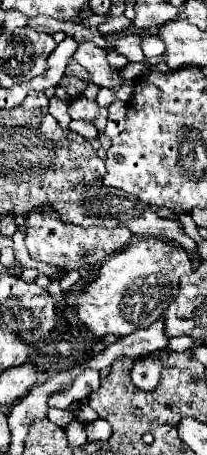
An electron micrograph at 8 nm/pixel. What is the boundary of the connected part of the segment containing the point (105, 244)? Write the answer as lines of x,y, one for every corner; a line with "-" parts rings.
34,208
28,216
26,216
26,224
28,224
28,232
26,232
26,246
30,257
40,262
48,262
52,266
56,266
62,272
68,270
76,270
76,268
94,268
98,264
102,264
110,252
120,252
122,248
126,248
126,244
130,244
130,236
132,232
124,226
118,228
82,228
76,224
66,224
60,220
58,212
54,212
52,208
48,210
40,210

